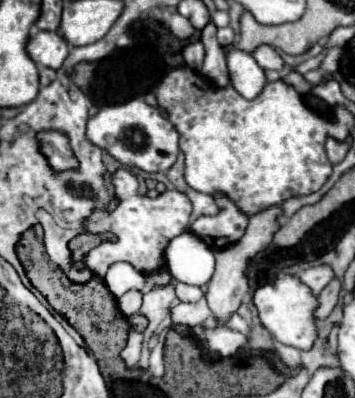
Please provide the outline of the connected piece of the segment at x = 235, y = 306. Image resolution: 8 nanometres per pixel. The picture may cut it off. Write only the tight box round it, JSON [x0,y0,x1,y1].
[205,206,281,326]

